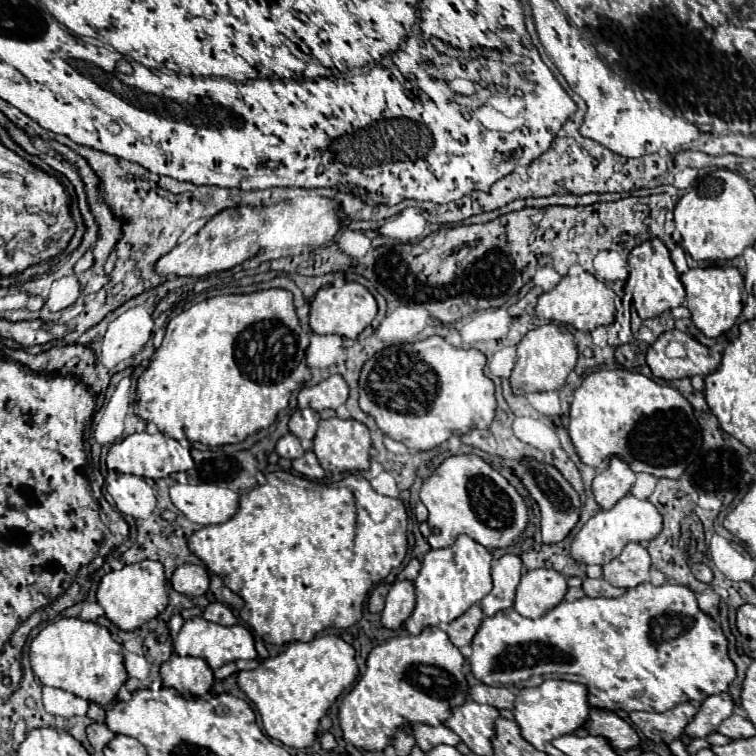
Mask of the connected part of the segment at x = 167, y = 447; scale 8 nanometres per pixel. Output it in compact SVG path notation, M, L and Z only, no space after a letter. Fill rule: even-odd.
M140 432L140 434L132 434L126 436L124 440L112 444L106 464L110 470L118 470L122 474L134 474L134 476L142 476L142 478L164 478L172 472L186 472L194 466L194 460L190 456L190 450L180 446L180 442L166 438L164 434L156 432L156 434L148 434L148 432Z

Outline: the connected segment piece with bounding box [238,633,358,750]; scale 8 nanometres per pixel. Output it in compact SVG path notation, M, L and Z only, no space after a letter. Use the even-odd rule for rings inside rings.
M323 633L312 642L289 643L278 656L262 660L256 670L238 672L238 686L256 706L270 738L288 748L304 750L314 744L320 718L356 676L354 648L338 636Z

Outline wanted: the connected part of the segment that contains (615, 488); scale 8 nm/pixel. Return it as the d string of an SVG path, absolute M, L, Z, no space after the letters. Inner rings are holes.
M612 458L610 466L596 474L592 480L592 492L602 510L610 510L620 498L624 498L634 484L636 474L620 458Z

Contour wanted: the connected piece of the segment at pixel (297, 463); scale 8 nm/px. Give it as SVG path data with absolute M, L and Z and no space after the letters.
M306 452L302 458L292 460L292 468L310 480L322 480L324 478L324 470L320 468L314 452Z

